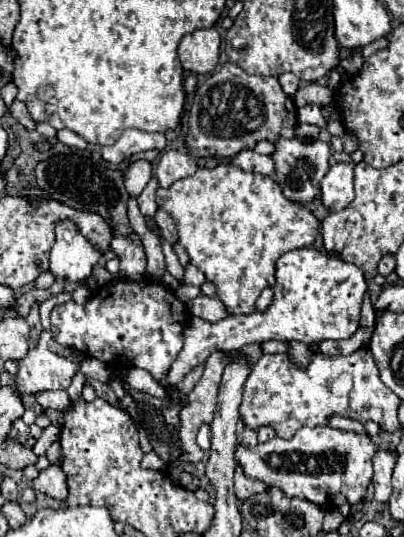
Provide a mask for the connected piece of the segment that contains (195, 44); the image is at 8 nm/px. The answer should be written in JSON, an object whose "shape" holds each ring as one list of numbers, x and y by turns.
{"shape":[[203,28,185,34,177,50,181,66,195,74,213,72,219,60,219,44,221,38,215,28]]}

